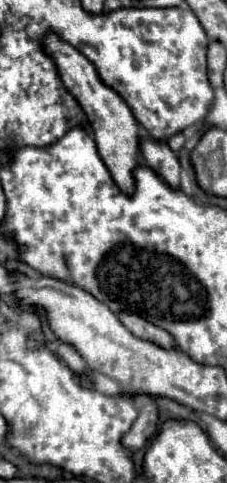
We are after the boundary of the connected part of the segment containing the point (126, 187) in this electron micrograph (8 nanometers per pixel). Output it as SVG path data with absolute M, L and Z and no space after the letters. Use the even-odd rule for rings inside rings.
M48 33L44 37L44 49L56 61L64 87L76 97L80 107L86 111L86 115L90 119L92 135L96 139L98 153L102 157L102 161L106 163L108 171L114 173L114 183L120 187L120 191L124 195L132 195L134 189L136 189L134 169L142 163L142 153L140 153L138 123L136 123L130 107L120 99L120 95L116 91L112 91L110 87L106 87L100 81L94 65L78 49L74 49L72 45L58 39L58 35Z

